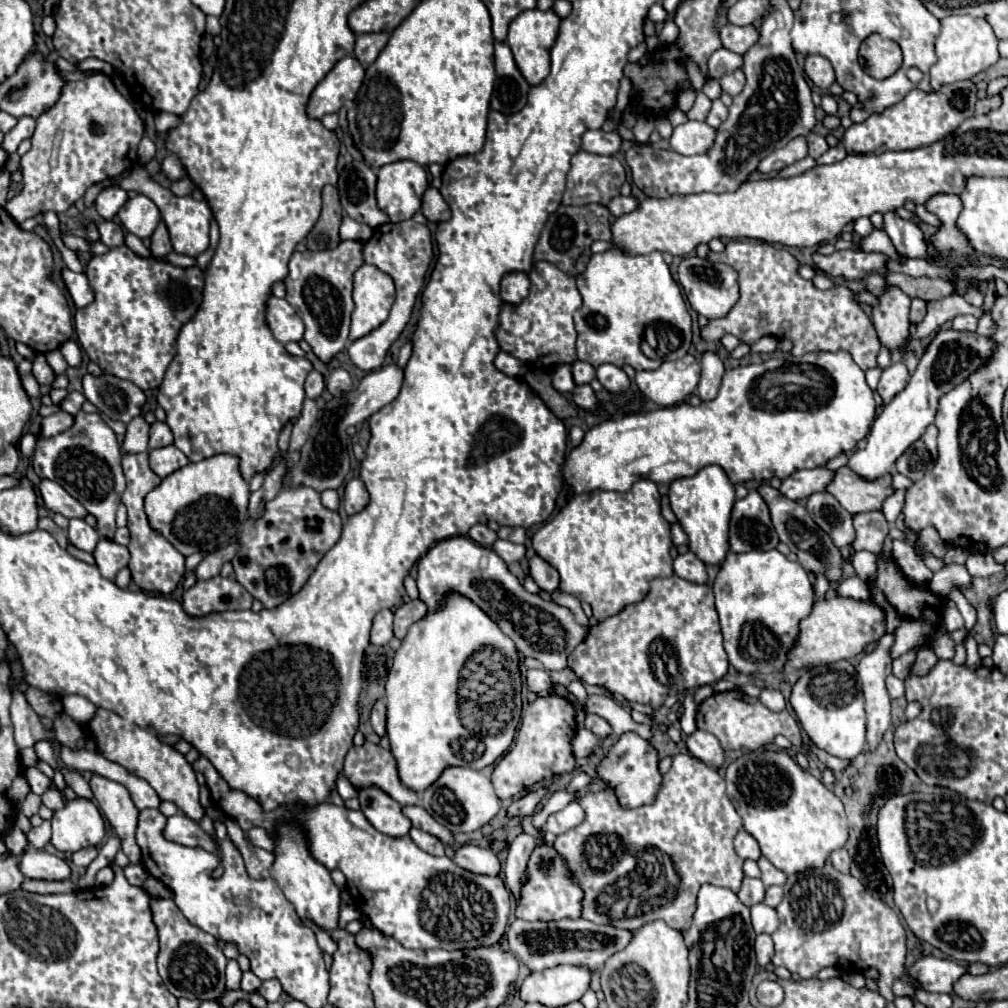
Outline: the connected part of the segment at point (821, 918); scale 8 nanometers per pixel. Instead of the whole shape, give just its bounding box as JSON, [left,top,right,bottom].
[772,859,906,1001]

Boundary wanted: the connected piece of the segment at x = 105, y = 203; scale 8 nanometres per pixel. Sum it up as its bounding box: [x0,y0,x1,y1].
[96,187,128,219]

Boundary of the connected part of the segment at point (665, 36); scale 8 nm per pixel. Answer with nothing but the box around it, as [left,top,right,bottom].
[659,20,679,45]

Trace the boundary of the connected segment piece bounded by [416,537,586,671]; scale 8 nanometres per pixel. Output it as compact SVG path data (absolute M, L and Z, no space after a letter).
M452 537L436 543L418 561L418 591L430 611L442 607L448 593L460 593L474 601L498 627L508 635L524 657L538 659L546 671L562 671L574 647L584 639L586 627L578 625L568 607L528 593L522 583L510 573L508 565L492 549L472 543L468 537Z

